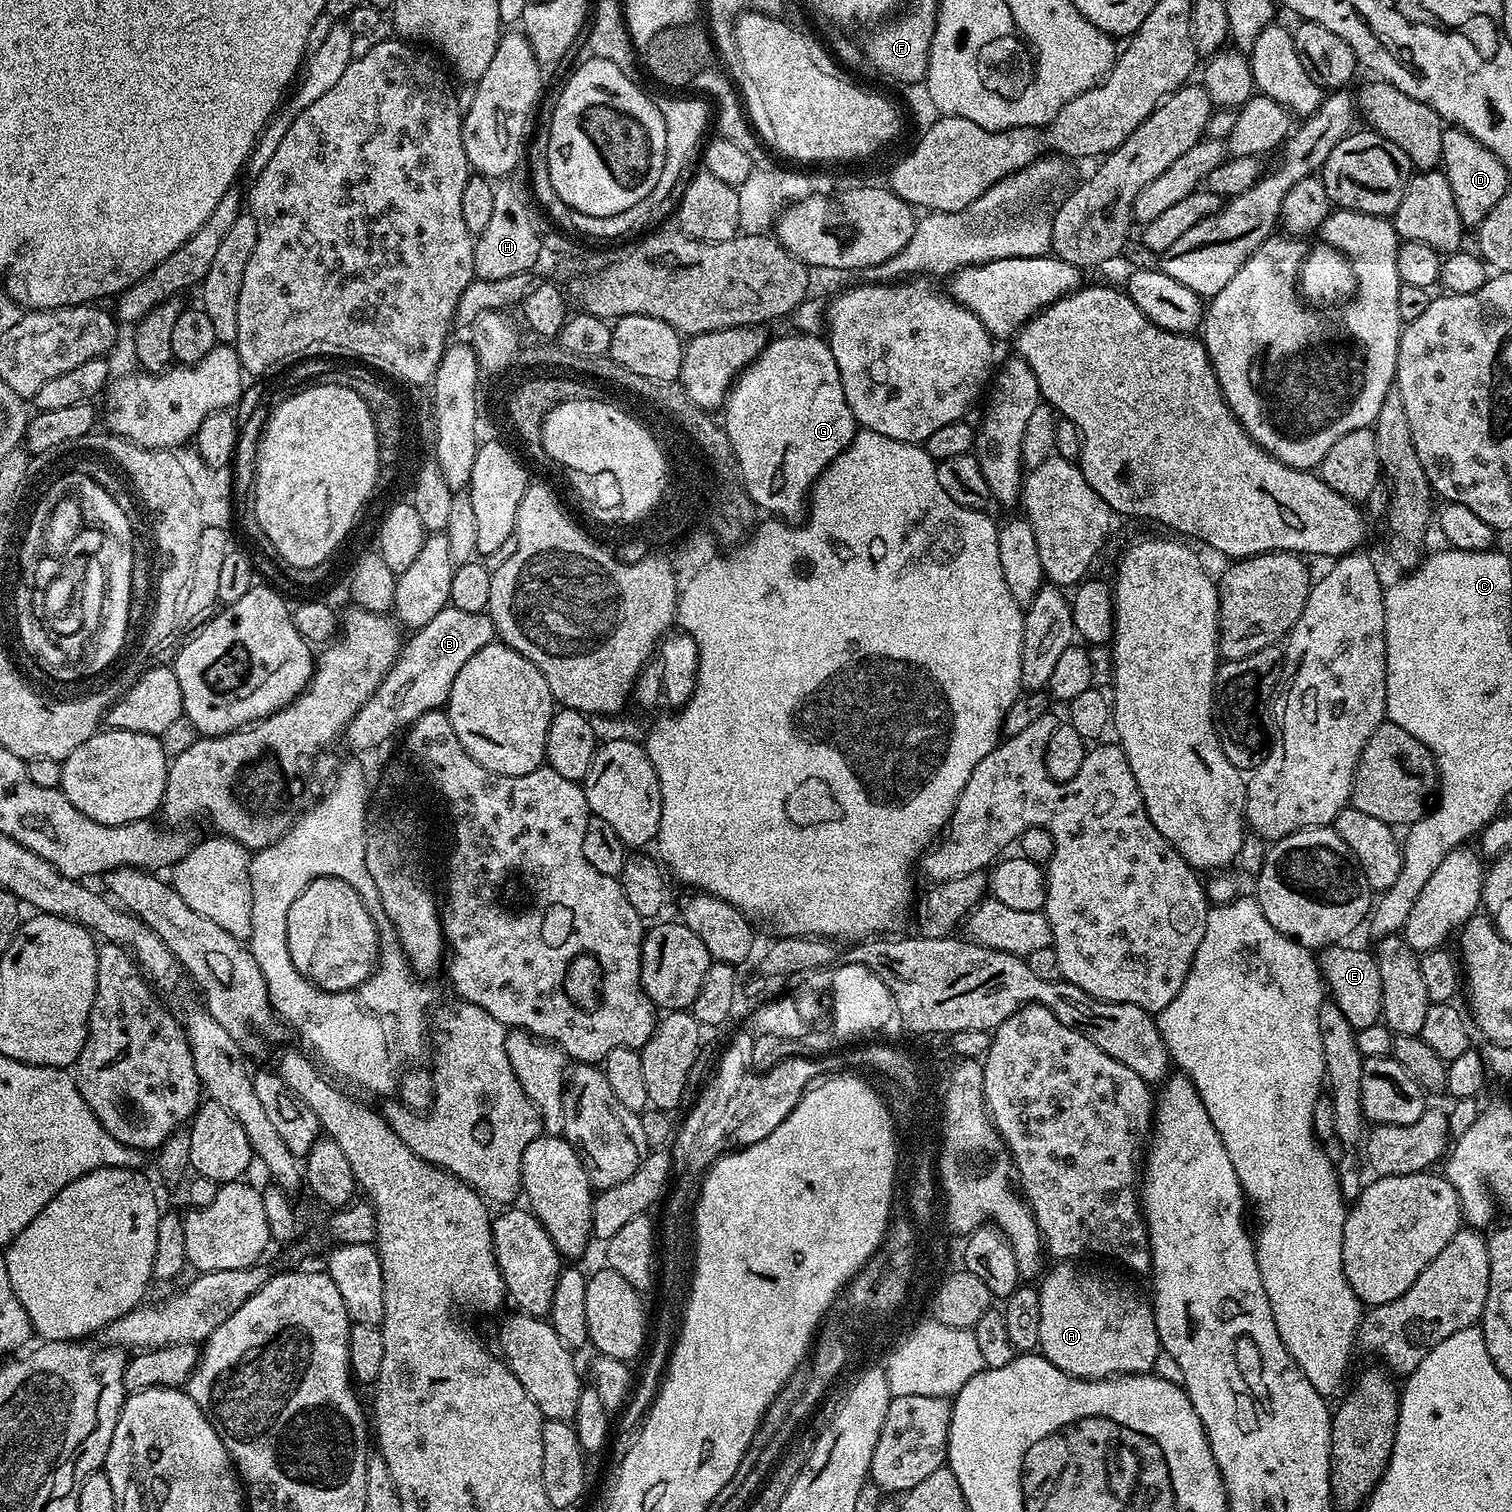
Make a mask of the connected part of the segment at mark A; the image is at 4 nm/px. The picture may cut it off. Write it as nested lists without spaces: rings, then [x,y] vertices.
[[[1057,1263],[1057,1268],[1049,1267],[1048,1277],[1046,1272],[1039,1281],[1039,1351],[1058,1370],[1083,1380],[1152,1372],[1162,1349],[1151,1303],[1126,1281],[1087,1272],[1076,1264]]]

